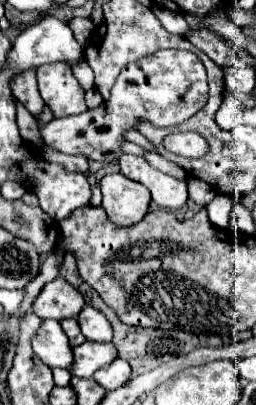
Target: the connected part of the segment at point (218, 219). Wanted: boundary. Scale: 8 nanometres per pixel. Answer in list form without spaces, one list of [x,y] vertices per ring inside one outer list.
[[[217,193],[215,198],[206,206],[210,222],[219,228],[229,227],[232,210],[232,199],[228,195]]]

